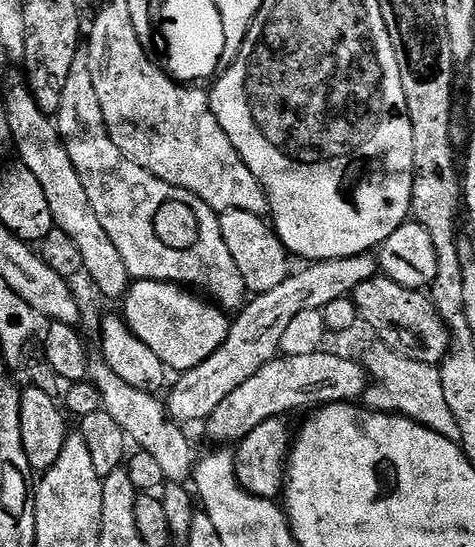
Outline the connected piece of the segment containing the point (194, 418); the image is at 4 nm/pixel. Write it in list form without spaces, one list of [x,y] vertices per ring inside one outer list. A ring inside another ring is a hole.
[[[364,253],[346,259],[323,260],[309,265],[304,272],[296,275],[280,289],[269,293],[266,304],[256,318],[256,326],[248,338],[235,342],[227,349],[228,354],[223,358],[218,368],[212,368],[211,363],[202,367],[191,368],[173,383],[166,407],[171,419],[180,424],[186,422],[209,421],[218,406],[242,386],[258,371],[275,360],[281,351],[282,338],[293,320],[302,313],[321,311],[330,303],[351,295],[363,281],[372,280],[379,275],[379,261],[375,255]]]

